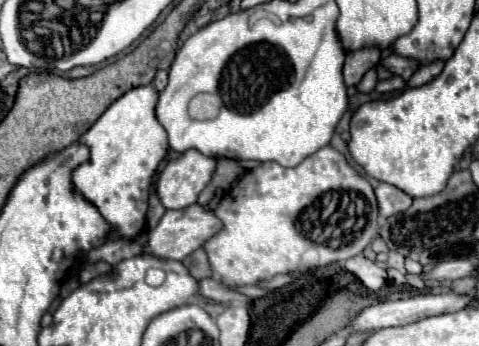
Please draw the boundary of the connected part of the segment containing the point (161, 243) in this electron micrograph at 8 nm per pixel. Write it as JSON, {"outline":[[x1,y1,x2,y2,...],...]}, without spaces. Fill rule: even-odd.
{"outline":[[214,198,210,204,210,210,204,210,198,204,192,204,184,210,168,210,158,222,158,226,148,232,148,240,142,248,142,254,162,258,162,260,184,260,188,254,198,250,216,230,220,230,220,220,212,214,216,204,218,200]]}

